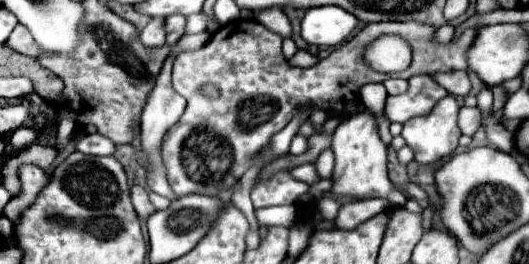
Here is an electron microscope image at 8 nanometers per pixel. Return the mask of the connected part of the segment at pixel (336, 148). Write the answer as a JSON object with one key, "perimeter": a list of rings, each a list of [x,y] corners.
{"perimeter":[[[368,111],[350,115],[348,119],[344,119],[336,127],[336,131],[334,131],[330,149],[334,151],[334,159],[336,159],[334,173],[332,173],[332,189],[330,189],[330,193],[334,197],[324,197],[324,199],[318,201],[318,209],[320,209],[322,215],[338,215],[338,211],[342,207],[342,203],[338,199],[342,199],[342,197],[350,197],[350,199],[372,199],[376,195],[382,195],[392,205],[402,205],[404,207],[406,197],[388,179],[388,171],[386,171],[388,147],[378,137],[376,121],[374,121],[374,117]]]}

